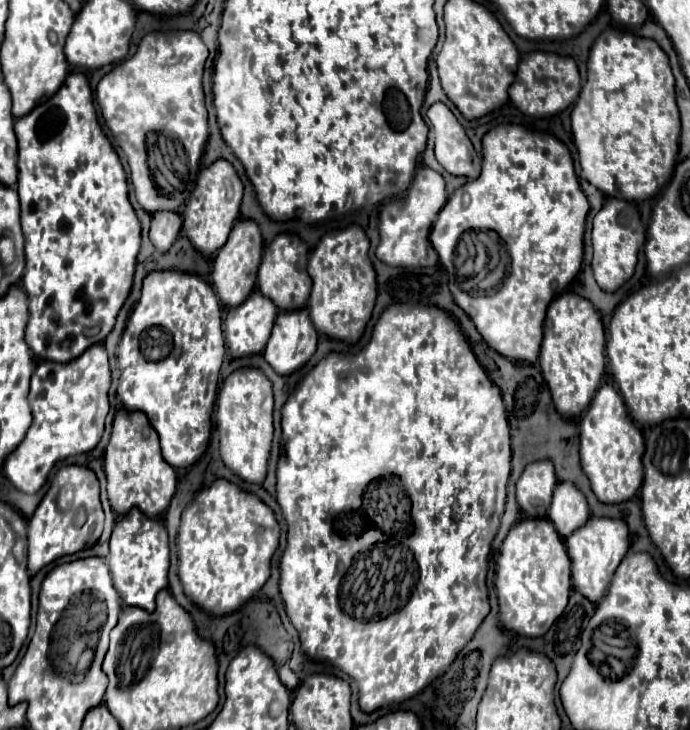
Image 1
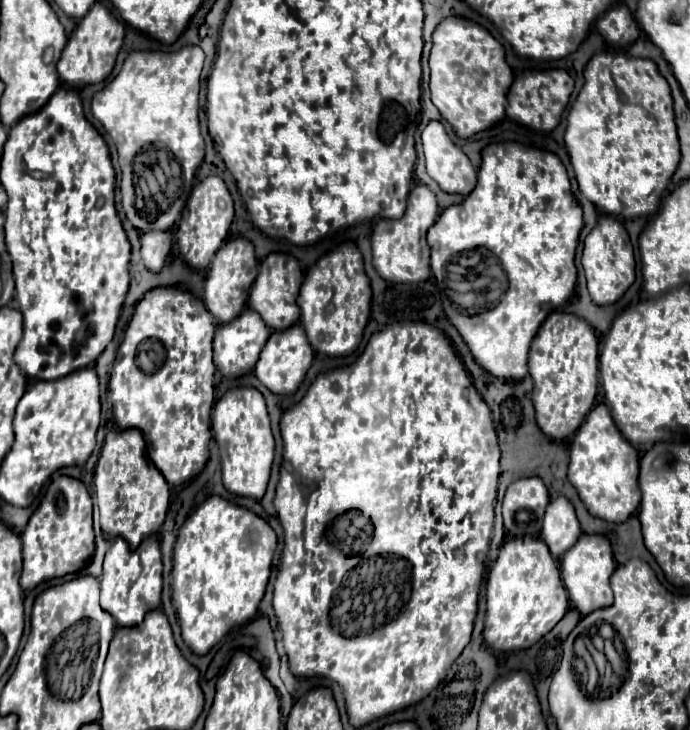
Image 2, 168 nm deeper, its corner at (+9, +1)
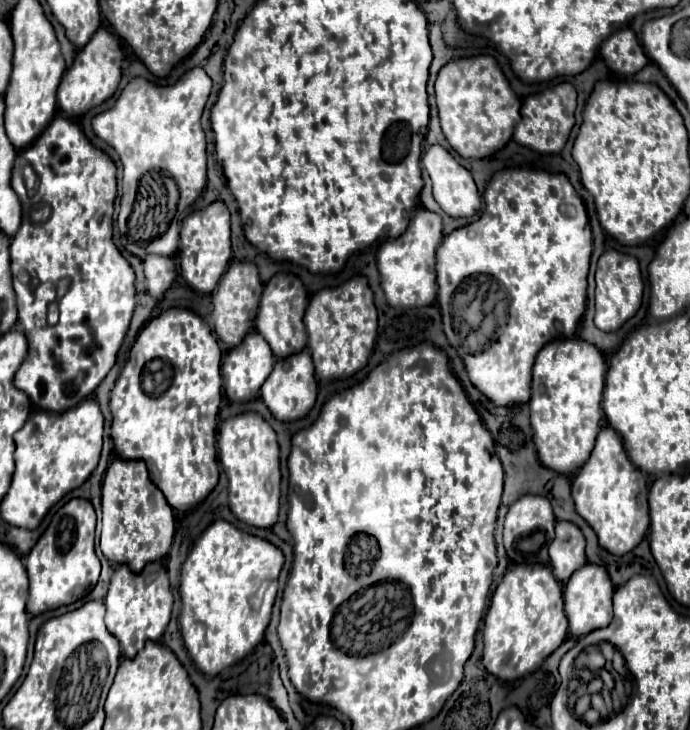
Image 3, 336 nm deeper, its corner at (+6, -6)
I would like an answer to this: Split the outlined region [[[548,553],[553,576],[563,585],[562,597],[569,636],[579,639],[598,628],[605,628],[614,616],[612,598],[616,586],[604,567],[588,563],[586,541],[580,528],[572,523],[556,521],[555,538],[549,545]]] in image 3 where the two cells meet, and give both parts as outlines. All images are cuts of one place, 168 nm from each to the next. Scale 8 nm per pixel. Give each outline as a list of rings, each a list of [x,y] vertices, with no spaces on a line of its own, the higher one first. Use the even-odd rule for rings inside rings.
[[[556,521],[555,538],[548,550],[553,576],[562,583],[570,581],[575,571],[586,567],[586,541],[575,524]]]
[[[587,563],[586,567],[579,568],[579,571],[575,571],[574,575],[571,576],[570,581],[565,583],[562,589],[562,597],[564,602],[565,616],[568,619],[568,633],[569,636],[574,639],[579,639],[590,632],[594,632],[598,628],[605,628],[613,619],[614,609],[612,598],[615,592],[616,586],[609,579],[604,567],[596,567],[593,563]]]

